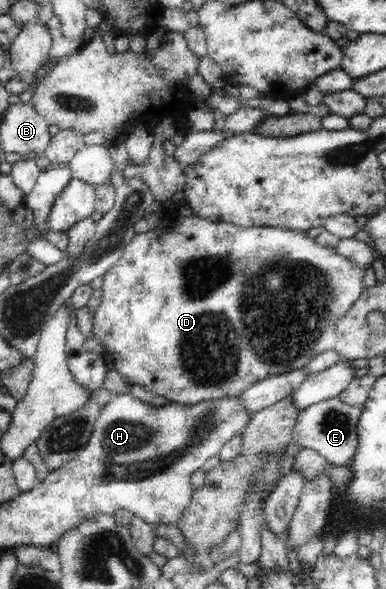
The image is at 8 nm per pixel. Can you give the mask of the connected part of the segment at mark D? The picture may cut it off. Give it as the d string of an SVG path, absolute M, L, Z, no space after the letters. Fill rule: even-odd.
M170 214L154 230L136 233L125 246L120 260L103 276L103 297L96 306L93 318L93 336L104 350L110 370L125 376L129 386L139 385L165 397L171 403L194 405L195 403L237 397L259 380L271 375L285 374L305 367L315 356L336 348L336 324L339 318L353 306L364 292L365 268L350 262L336 248L326 248L309 238L306 232L251 226L242 228L229 222L211 221L199 216Z

